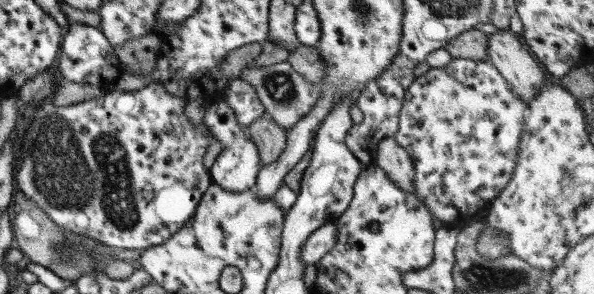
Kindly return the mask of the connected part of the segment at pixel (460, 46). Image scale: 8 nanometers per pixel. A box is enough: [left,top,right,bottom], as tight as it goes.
[443,30,487,60]

